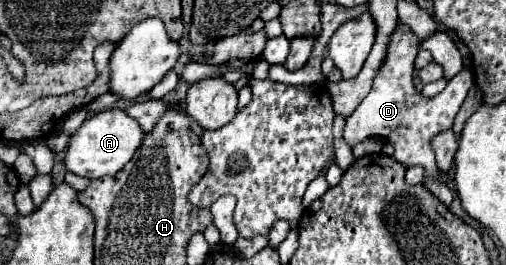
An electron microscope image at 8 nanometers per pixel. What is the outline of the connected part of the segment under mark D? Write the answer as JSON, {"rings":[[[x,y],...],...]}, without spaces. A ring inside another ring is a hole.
{"rings":[[[398,26],[392,34],[386,60],[382,70],[374,78],[372,92],[360,102],[360,106],[346,118],[346,126],[342,132],[344,142],[352,148],[370,136],[380,136],[394,144],[394,160],[402,162],[404,166],[422,166],[424,168],[424,186],[434,194],[444,206],[450,206],[454,200],[452,190],[438,180],[438,166],[434,160],[434,152],[430,150],[430,138],[442,130],[452,126],[452,120],[462,106],[468,90],[474,86],[474,72],[472,68],[462,68],[450,82],[444,92],[433,98],[424,98],[420,92],[414,90],[412,84],[412,70],[414,58],[418,54],[418,38],[406,28]]]}

